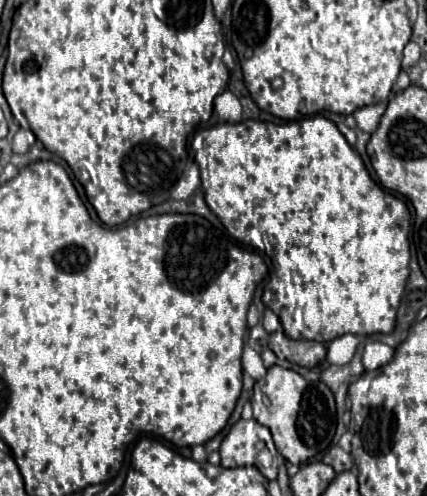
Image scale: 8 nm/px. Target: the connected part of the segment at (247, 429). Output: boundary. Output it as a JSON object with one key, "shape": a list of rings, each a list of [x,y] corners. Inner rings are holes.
{"shape":[[[239,420],[237,424],[231,426],[229,434],[225,436],[219,454],[221,454],[221,466],[225,468],[235,468],[235,466],[257,466],[259,472],[267,480],[277,478],[277,466],[275,462],[271,466],[261,466],[255,464],[257,456],[261,450],[267,450],[273,458],[279,454],[273,440],[271,432],[257,424],[257,420]]]}

